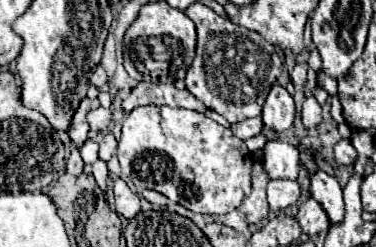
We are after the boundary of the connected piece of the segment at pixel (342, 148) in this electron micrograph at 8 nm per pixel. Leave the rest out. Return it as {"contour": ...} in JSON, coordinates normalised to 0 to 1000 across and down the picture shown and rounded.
{"contour":[[[907,563],[891,587],[891,652],[902,676],[923,676],[923,668],[944,668],[949,652],[949,611],[939,603],[928,563]]]}

